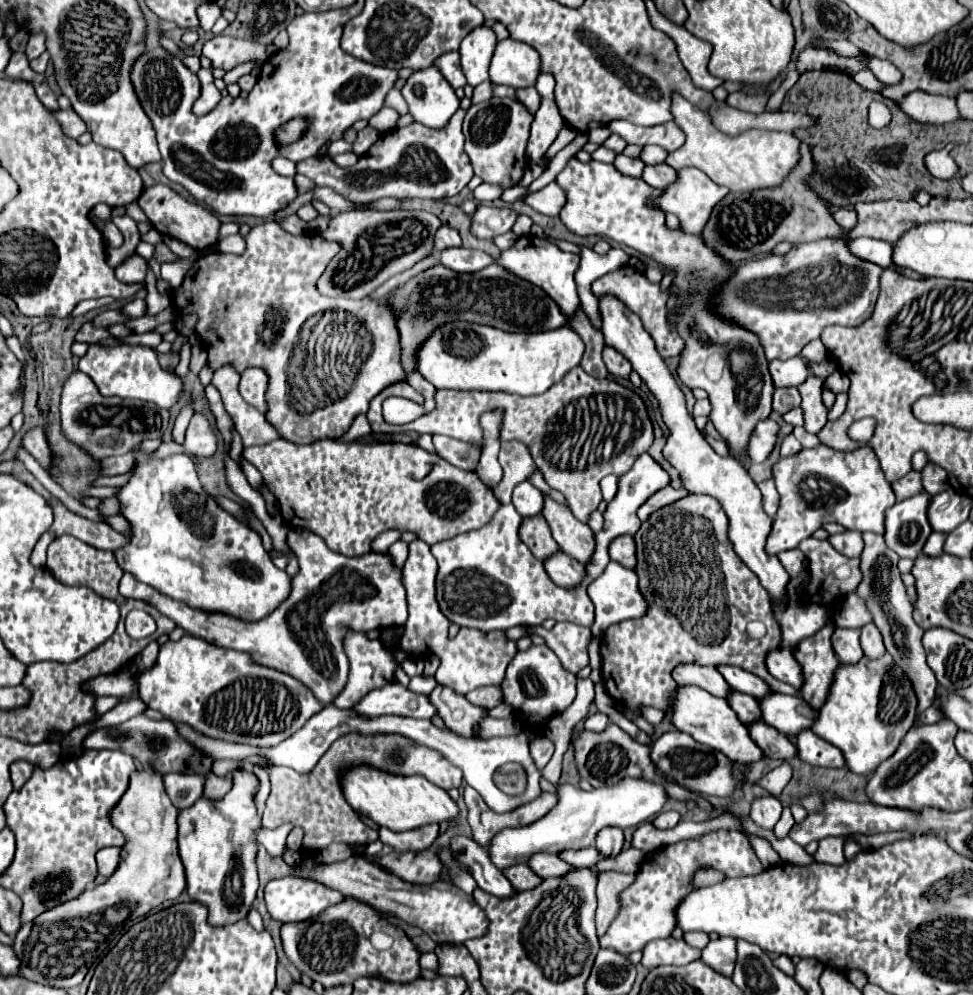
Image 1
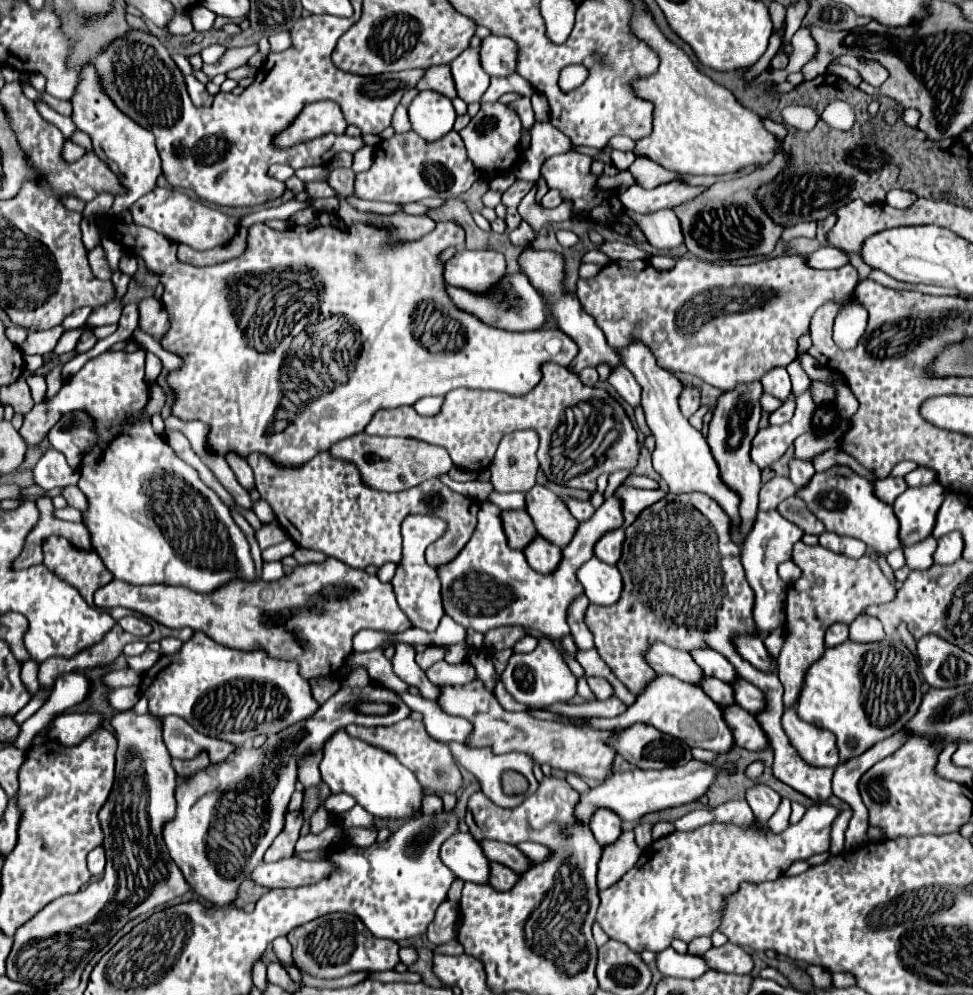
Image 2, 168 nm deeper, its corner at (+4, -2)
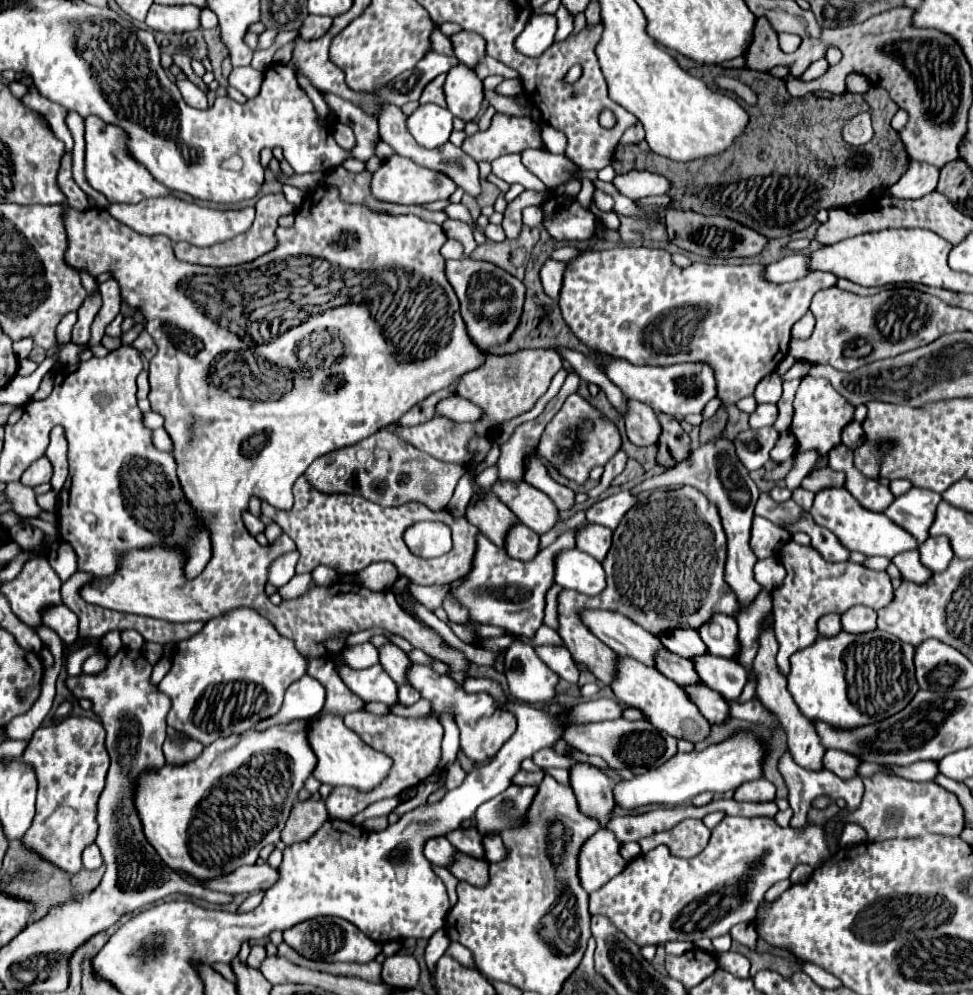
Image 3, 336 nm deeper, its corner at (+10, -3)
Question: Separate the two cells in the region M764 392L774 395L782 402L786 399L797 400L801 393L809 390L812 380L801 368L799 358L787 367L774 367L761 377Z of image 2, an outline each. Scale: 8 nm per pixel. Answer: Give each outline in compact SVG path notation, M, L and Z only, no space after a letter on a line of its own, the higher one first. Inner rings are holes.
M798 357L786 369L791 379L791 399L796 401L801 393L809 390L813 382L808 378L804 369L801 368Z
M774 367L761 377L764 392L774 395L782 402L791 398L791 379L786 367Z

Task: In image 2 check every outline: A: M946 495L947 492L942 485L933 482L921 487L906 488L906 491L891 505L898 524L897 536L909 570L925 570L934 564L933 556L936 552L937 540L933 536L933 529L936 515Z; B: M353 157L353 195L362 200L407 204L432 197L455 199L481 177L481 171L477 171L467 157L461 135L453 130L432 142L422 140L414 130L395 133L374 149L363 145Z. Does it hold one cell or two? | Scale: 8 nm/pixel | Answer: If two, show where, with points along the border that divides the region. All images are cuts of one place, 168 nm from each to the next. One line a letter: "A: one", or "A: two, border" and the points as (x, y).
A: two, border (932, 536), (926, 536), (910, 547), (902, 549)
B: two, border (374, 149), (371, 164), (366, 170), (355, 174)

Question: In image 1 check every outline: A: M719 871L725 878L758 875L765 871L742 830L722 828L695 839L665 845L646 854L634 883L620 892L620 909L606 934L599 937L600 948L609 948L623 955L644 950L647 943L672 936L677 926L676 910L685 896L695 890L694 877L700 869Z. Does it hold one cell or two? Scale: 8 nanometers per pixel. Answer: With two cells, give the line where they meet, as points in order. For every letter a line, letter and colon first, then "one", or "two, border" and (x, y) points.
A: one

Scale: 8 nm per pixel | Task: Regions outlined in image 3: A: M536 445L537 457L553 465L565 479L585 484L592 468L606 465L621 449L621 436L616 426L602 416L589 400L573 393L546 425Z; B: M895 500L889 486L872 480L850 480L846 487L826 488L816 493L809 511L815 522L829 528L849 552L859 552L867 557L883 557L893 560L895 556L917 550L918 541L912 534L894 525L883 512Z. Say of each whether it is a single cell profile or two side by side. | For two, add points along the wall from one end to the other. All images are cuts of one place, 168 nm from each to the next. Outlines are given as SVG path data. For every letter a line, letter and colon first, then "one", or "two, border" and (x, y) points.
A: one
B: two, border (846, 487), (849, 493), (865, 509), (882, 513)

